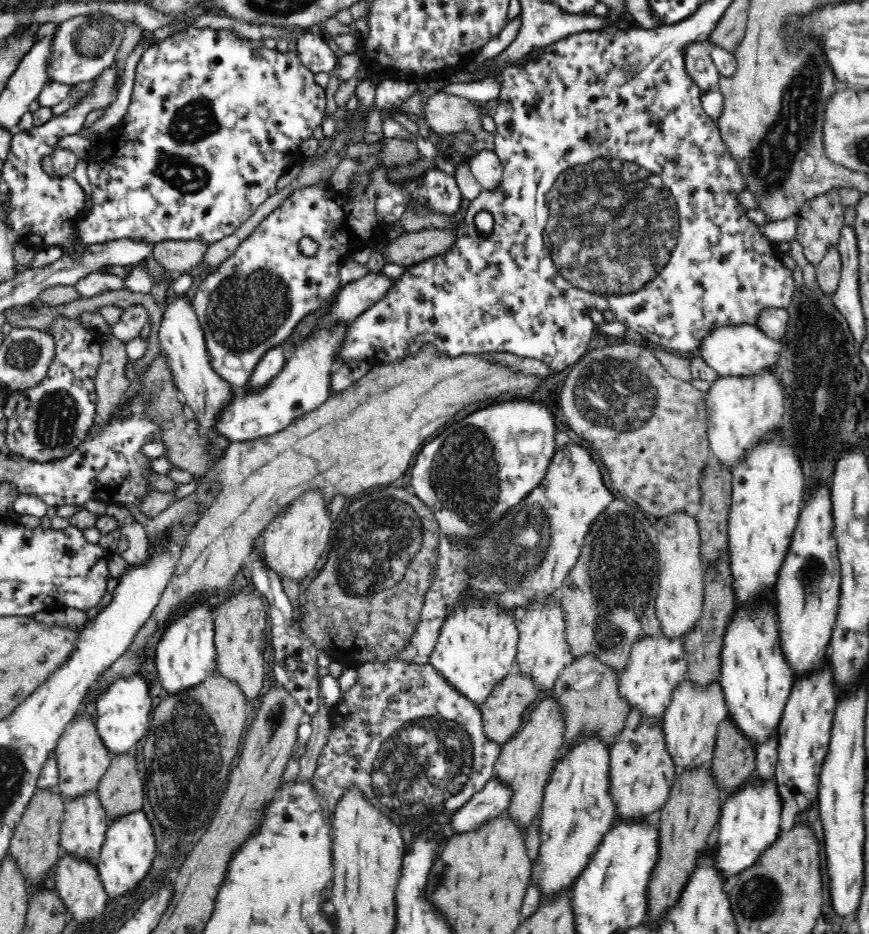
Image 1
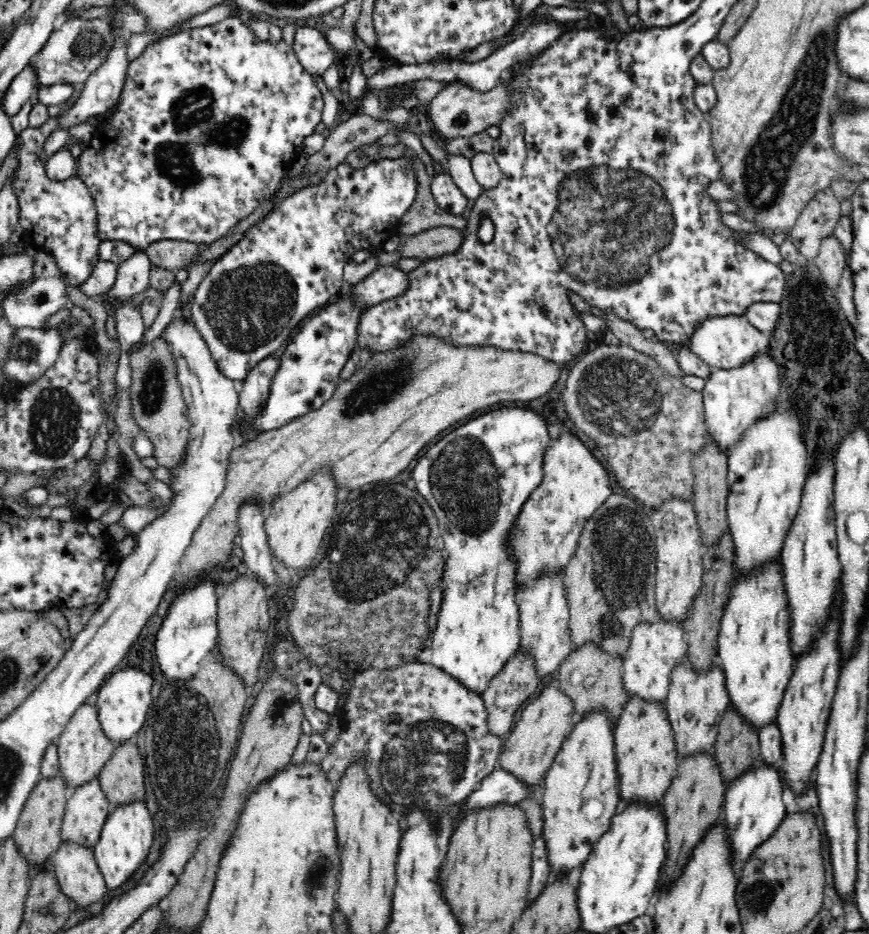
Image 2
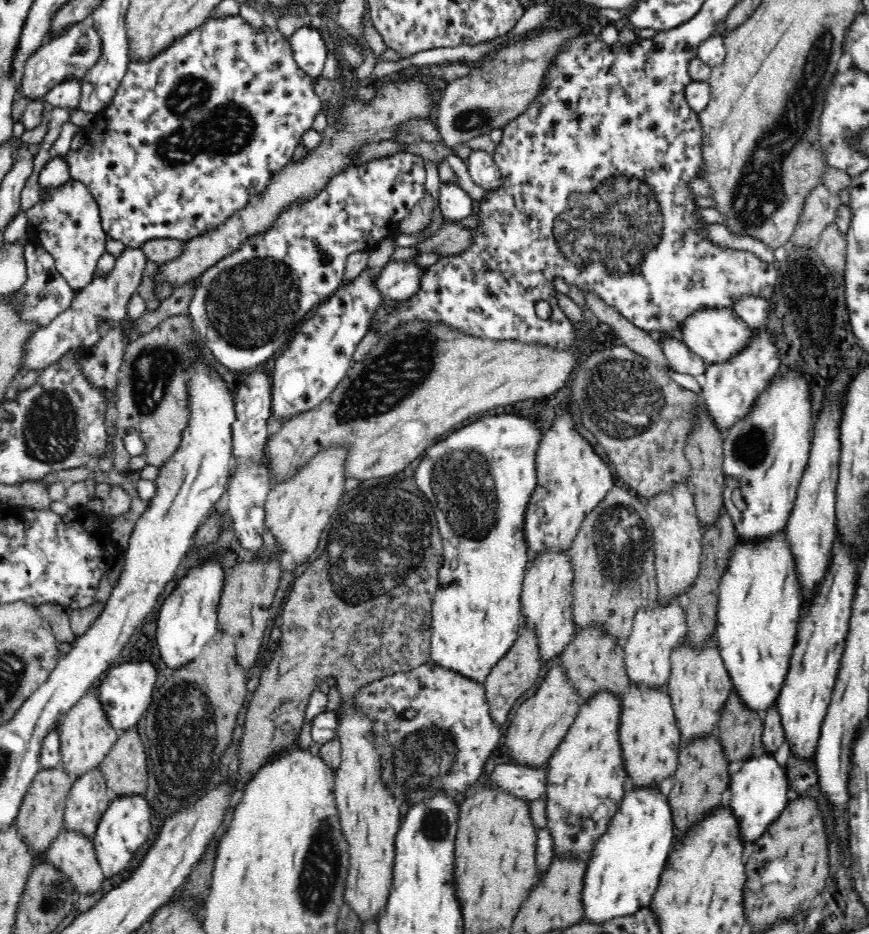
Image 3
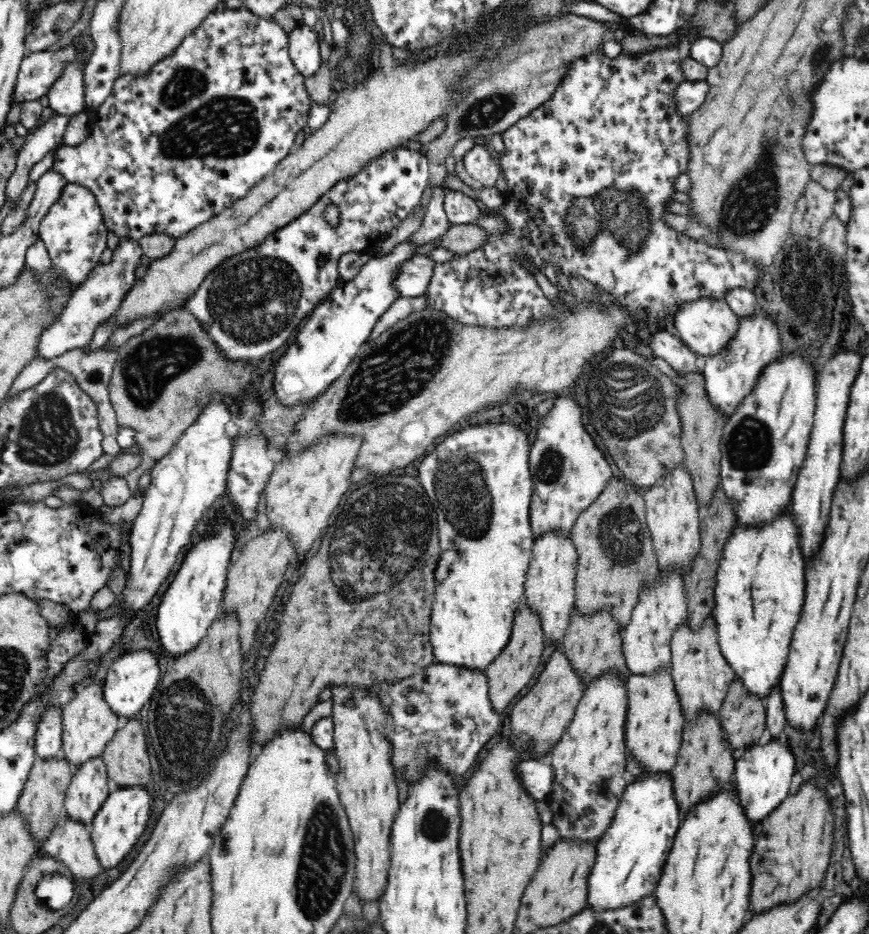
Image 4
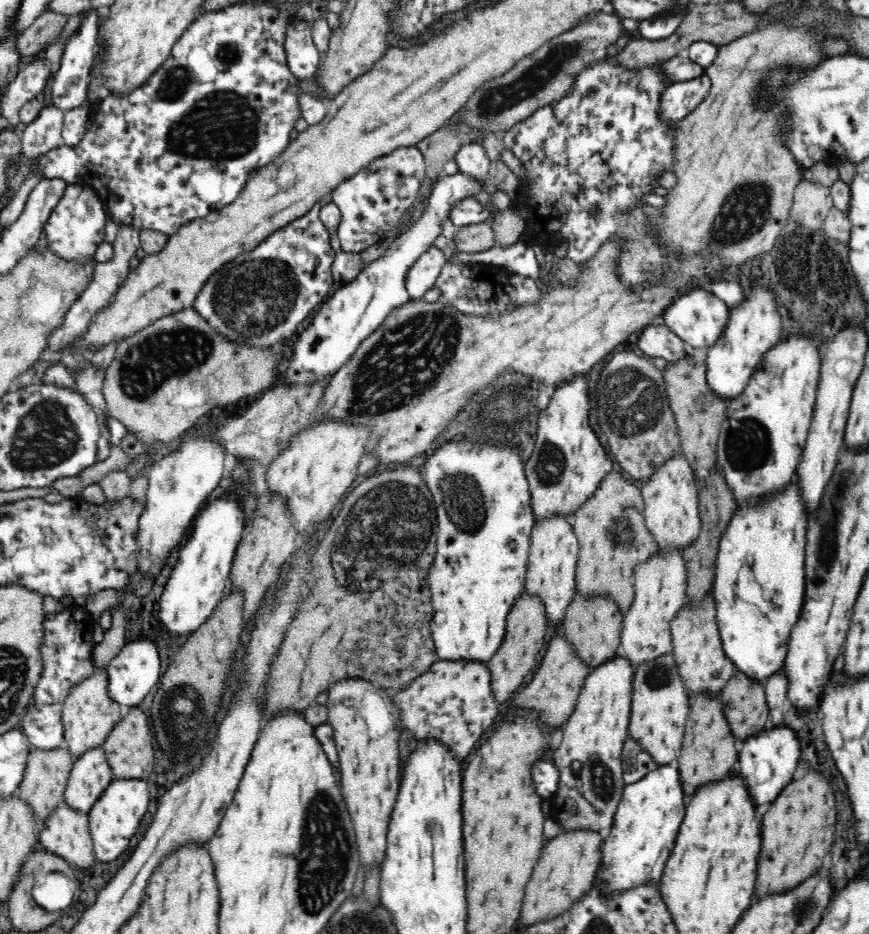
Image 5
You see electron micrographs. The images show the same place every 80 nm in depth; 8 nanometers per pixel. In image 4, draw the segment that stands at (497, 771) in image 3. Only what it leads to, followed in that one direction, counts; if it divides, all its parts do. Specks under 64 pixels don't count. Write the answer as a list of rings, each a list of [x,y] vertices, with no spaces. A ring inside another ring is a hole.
[[[546,759],[546,764],[538,760],[522,762],[518,770],[520,770],[521,783],[524,784],[526,792],[536,800],[546,800],[553,791],[554,782],[554,769],[548,759]]]

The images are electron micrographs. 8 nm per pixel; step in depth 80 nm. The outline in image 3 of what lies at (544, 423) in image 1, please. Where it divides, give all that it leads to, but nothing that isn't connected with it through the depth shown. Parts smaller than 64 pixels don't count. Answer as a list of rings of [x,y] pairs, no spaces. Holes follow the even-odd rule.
[[[502,414],[492,418],[482,418],[474,424],[464,426],[462,430],[456,430],[448,435],[446,440],[436,443],[433,447],[425,450],[424,458],[416,468],[416,486],[420,489],[430,502],[430,510],[437,516],[437,525],[442,537],[442,564],[438,570],[438,586],[432,605],[431,621],[431,660],[430,662],[451,668],[466,678],[473,678],[480,684],[485,684],[485,678],[490,674],[490,668],[500,661],[500,658],[510,650],[514,640],[518,638],[518,626],[523,622],[523,608],[521,603],[521,592],[523,578],[525,577],[529,561],[529,548],[524,530],[526,509],[530,497],[537,486],[536,465],[534,465],[534,454],[540,442],[540,429],[536,430],[530,420],[514,416],[514,414]]]

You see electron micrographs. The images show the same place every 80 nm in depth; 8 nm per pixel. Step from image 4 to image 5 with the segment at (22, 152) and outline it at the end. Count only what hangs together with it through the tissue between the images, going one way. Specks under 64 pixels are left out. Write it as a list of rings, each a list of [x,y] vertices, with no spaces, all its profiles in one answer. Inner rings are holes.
[[[43,104],[40,108],[36,118],[33,121],[26,124],[22,131],[22,154],[21,162],[25,166],[30,165],[30,162],[36,158],[36,156],[42,156],[43,153],[48,152],[54,148],[65,146],[64,138],[61,137],[63,131],[63,120],[65,117],[65,111],[53,104]]]

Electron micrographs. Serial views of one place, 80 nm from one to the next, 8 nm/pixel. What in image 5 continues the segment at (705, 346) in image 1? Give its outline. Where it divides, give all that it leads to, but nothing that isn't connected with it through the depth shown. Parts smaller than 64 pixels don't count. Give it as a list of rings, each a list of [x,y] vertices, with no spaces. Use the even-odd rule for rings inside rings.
[[[704,287],[683,290],[662,312],[664,324],[678,337],[694,349],[712,347],[722,337],[722,330],[728,322],[729,306],[714,293]]]

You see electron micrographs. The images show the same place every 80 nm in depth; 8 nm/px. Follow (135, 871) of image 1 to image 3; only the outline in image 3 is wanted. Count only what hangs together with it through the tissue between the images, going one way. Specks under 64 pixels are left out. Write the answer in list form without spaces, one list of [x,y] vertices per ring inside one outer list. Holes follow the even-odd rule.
[[[144,794],[115,795],[108,808],[102,814],[94,837],[91,838],[95,847],[96,857],[105,876],[112,876],[118,872],[127,872],[132,866],[136,852],[146,844],[150,838],[150,806]]]

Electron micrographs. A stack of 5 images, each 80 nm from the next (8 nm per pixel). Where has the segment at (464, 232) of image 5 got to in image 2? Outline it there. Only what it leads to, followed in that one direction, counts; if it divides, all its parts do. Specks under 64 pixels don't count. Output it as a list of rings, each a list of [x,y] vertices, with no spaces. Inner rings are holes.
[[[451,226],[434,227],[412,236],[403,236],[402,256],[429,260],[456,252],[463,243],[463,231]]]

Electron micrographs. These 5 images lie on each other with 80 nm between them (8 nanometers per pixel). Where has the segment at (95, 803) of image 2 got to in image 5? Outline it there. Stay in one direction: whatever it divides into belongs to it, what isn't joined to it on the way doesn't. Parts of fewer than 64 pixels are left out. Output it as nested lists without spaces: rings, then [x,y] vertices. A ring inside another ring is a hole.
[[[103,747],[88,748],[73,762],[64,792],[65,801],[74,810],[88,813],[113,778]]]

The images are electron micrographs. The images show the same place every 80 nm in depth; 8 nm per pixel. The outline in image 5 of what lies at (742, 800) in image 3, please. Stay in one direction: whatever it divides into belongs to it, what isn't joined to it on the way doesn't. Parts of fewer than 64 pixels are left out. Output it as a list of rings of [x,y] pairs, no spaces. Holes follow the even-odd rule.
[[[780,722],[769,729],[764,728],[758,734],[752,734],[745,739],[742,750],[737,757],[738,771],[746,781],[756,807],[764,810],[772,800],[784,790],[784,786],[792,780],[794,770],[801,759],[801,746],[792,728]]]

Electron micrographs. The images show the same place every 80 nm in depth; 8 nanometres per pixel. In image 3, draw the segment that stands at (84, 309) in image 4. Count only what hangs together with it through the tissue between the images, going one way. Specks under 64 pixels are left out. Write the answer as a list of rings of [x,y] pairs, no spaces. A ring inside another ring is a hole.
[[[125,247],[114,260],[114,268],[104,274],[95,276],[90,280],[88,286],[76,289],[74,298],[70,306],[61,312],[48,324],[34,331],[30,342],[28,342],[28,352],[22,361],[22,369],[36,369],[42,371],[53,362],[58,362],[70,352],[70,350],[82,350],[90,348],[99,341],[97,326],[108,320],[124,320],[128,314],[127,306],[130,296],[136,292],[142,280],[142,272],[146,266],[147,256],[144,251],[138,248]]]

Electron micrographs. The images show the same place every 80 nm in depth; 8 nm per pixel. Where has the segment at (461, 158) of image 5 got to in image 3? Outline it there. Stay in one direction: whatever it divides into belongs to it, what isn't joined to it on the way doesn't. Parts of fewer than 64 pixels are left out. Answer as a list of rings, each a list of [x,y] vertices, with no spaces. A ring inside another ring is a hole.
[[[471,150],[465,160],[468,173],[472,181],[487,190],[498,188],[501,185],[502,175],[493,155],[484,150]]]

